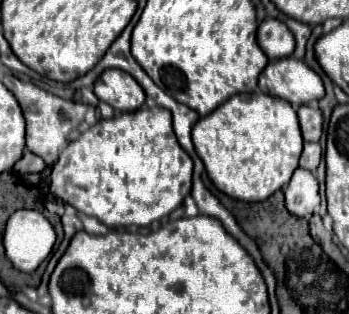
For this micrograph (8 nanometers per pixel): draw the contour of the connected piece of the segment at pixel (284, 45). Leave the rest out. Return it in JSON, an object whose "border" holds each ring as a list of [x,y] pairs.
{"border":[[[264,19],[256,31],[258,45],[270,61],[288,57],[294,51],[294,35],[278,19]]]}

